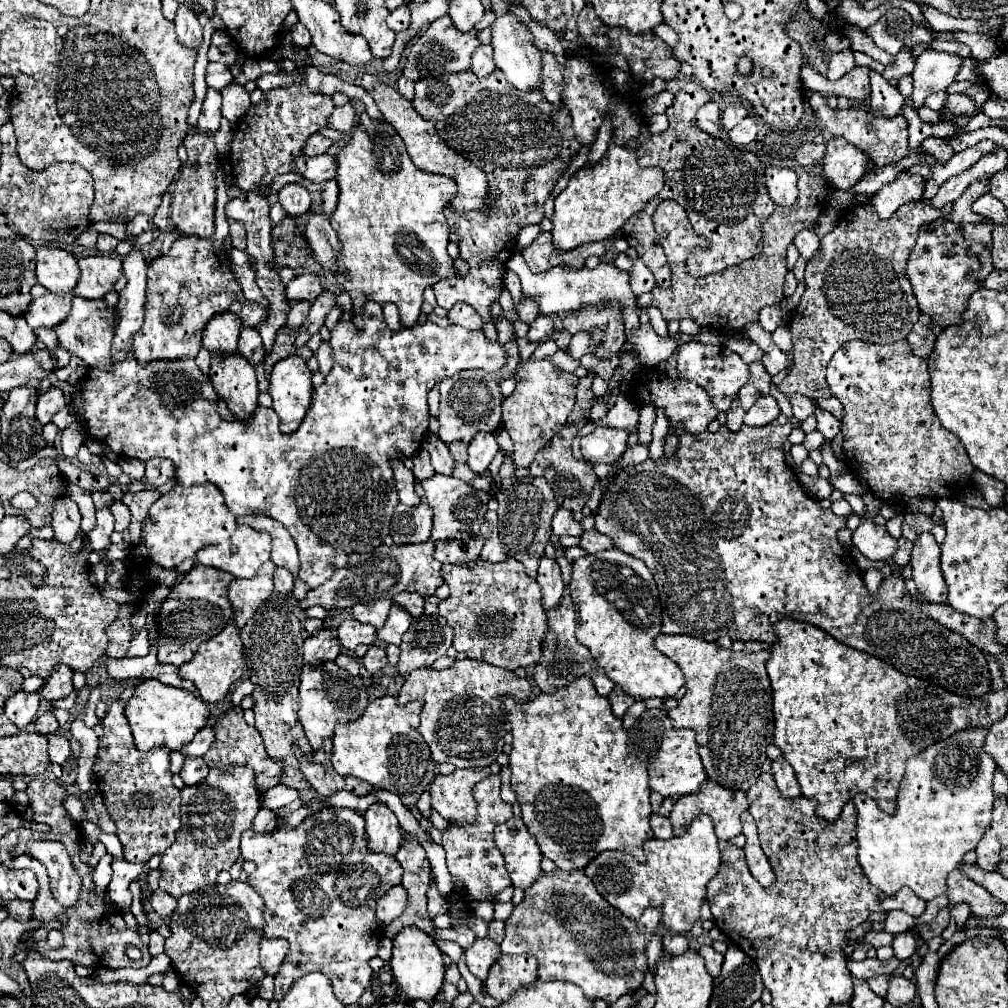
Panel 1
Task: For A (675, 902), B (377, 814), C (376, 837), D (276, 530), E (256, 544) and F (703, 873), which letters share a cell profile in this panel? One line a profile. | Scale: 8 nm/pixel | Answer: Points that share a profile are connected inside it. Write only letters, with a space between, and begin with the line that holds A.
A F
B C
D
E

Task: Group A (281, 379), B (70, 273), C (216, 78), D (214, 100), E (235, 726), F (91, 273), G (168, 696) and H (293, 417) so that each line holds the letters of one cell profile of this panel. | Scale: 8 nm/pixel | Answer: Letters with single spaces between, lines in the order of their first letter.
A H
B
C
D
E
F
G

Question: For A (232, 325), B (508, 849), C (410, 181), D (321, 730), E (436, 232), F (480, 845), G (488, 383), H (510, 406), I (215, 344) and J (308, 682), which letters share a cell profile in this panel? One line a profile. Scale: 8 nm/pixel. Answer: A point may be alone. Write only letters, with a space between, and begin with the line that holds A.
A I
B
C E
D J
F
G
H

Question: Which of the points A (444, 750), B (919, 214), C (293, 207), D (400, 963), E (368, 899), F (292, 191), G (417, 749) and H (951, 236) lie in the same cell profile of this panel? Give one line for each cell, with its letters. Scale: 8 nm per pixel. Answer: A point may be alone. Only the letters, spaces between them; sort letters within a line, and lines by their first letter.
A
B
C F
D
E
G
H

